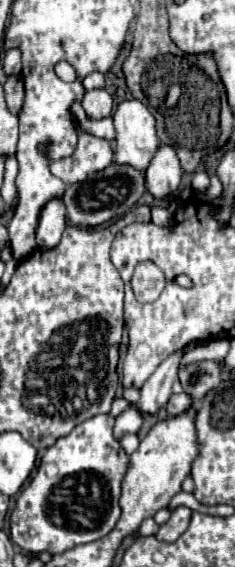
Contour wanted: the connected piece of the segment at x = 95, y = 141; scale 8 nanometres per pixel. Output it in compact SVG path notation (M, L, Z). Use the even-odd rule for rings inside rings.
M80 132L74 154L58 162L52 162L50 172L60 180L64 180L66 184L74 184L74 182L82 182L90 172L104 170L106 166L112 164L112 160L114 160L114 152L108 140Z

